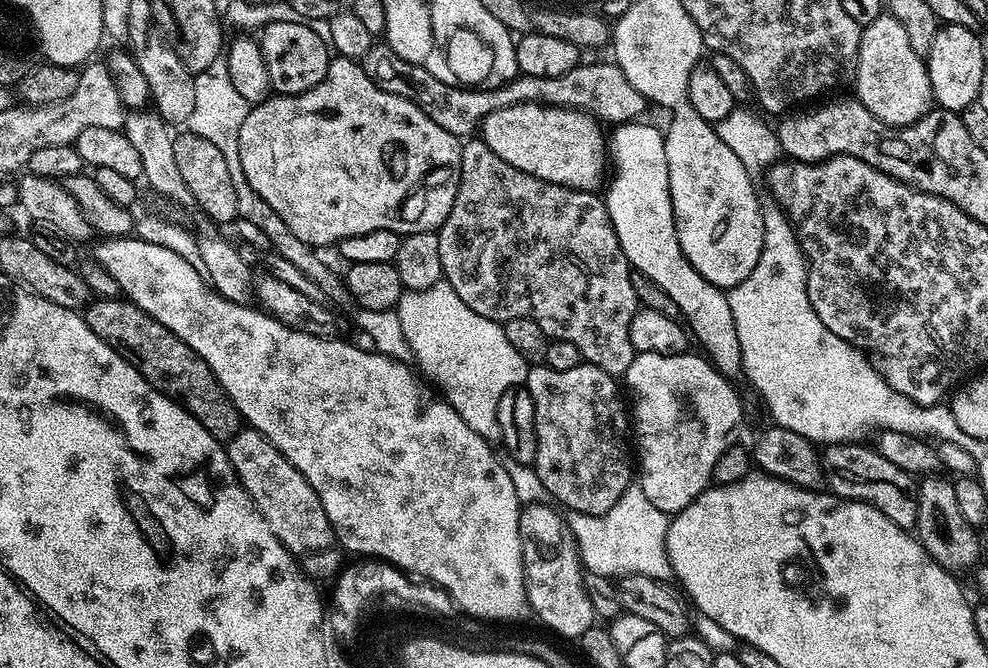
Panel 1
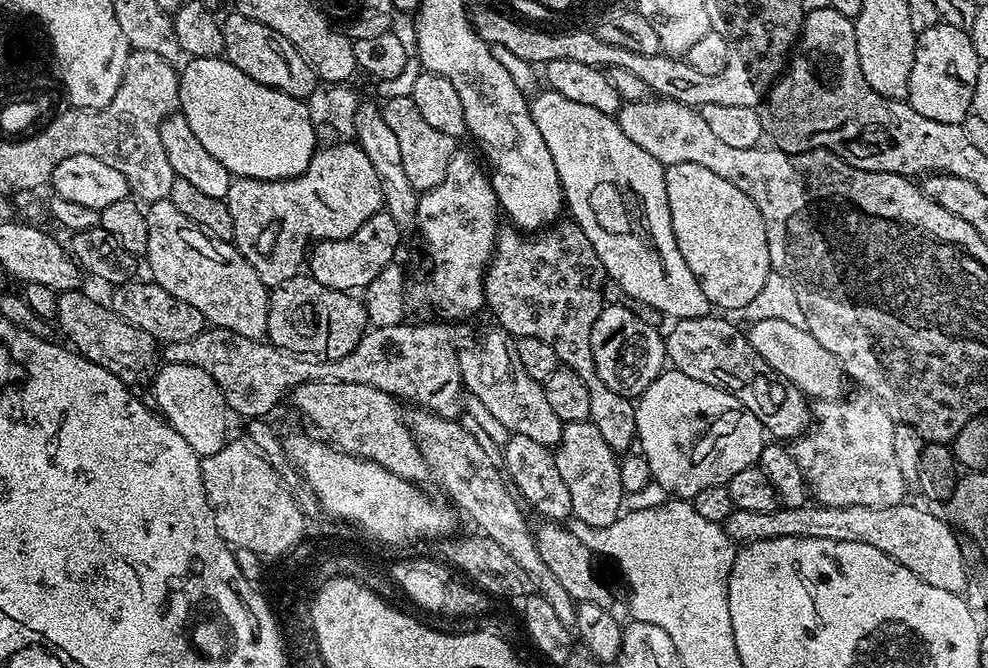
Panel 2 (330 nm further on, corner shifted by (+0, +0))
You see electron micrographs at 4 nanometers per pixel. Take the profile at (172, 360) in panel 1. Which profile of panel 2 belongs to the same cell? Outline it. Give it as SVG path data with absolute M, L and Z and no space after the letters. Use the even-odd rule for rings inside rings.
M84 290L60 293L55 323L58 332L65 336L63 339L75 351L90 362L110 370L110 374L117 376L126 385L147 385L161 368L162 352L157 340L146 334L146 330L123 320L107 303L99 304L94 297L87 296Z

